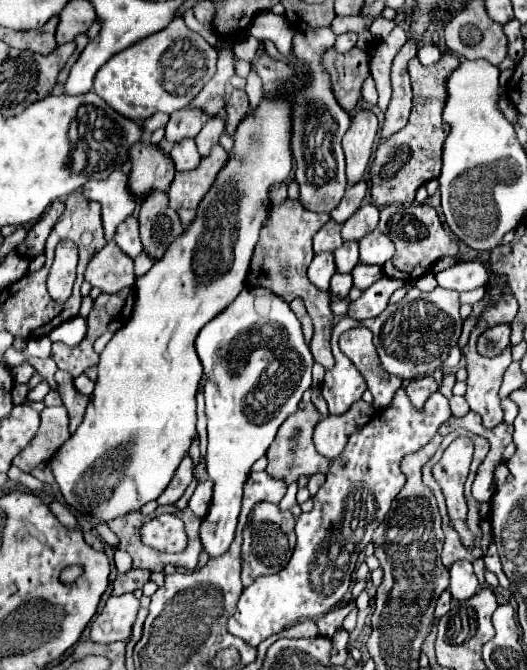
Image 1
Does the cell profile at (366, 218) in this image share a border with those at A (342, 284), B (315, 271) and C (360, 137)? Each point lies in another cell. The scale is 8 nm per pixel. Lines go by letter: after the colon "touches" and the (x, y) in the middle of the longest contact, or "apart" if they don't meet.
A: apart
B: apart
C: apart

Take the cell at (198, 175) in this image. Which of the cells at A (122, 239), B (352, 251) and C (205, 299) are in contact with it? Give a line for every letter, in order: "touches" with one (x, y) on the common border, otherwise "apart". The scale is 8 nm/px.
A: apart
B: apart
C: touches (214, 181)

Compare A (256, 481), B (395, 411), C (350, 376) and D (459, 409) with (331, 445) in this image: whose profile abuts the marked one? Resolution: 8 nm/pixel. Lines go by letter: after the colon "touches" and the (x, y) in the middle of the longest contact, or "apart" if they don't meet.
A: apart
B: touches (351, 435)
C: touches (346, 410)
D: apart

